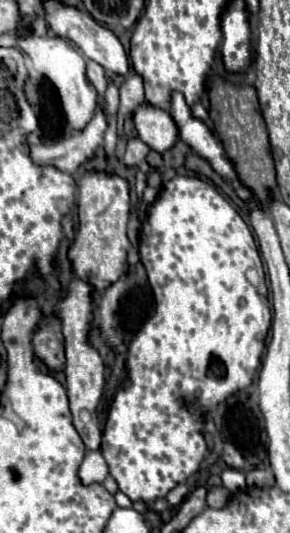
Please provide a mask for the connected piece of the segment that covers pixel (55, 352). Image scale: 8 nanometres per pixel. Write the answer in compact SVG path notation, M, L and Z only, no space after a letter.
M55 317L43 321L43 327L33 335L33 347L35 347L35 355L51 371L63 369L63 365L65 365L63 335L61 335L61 325Z

